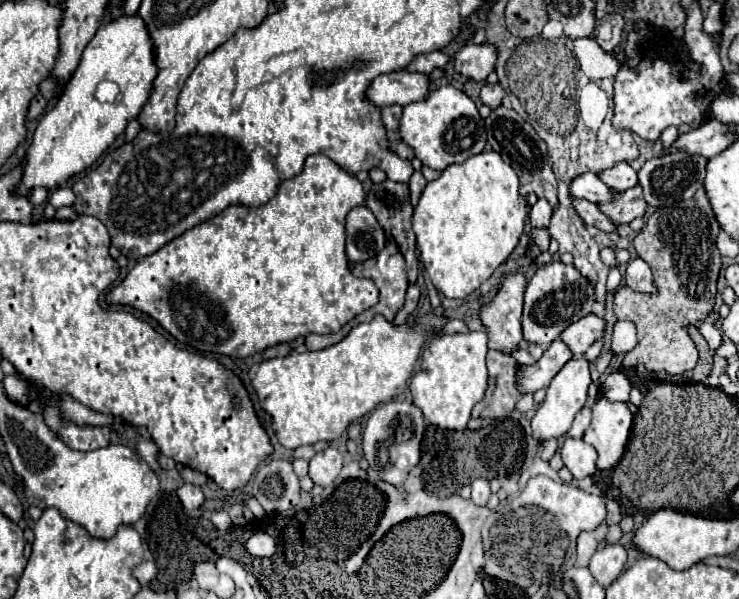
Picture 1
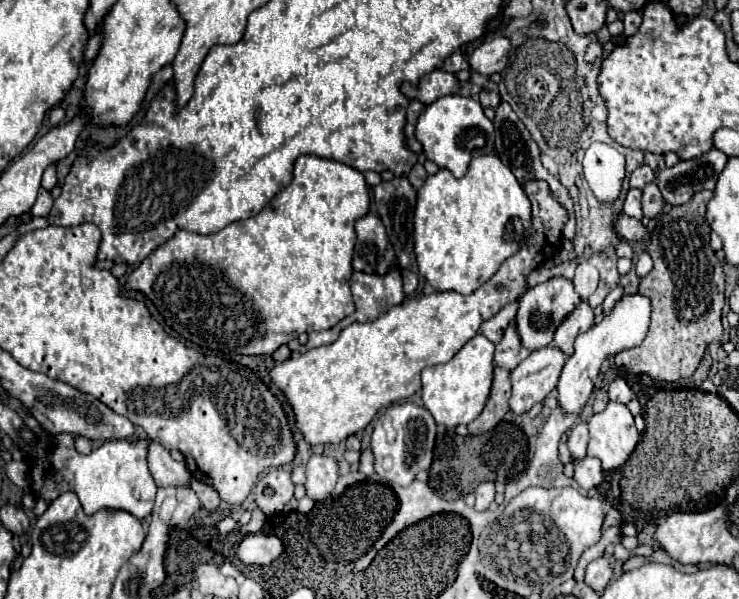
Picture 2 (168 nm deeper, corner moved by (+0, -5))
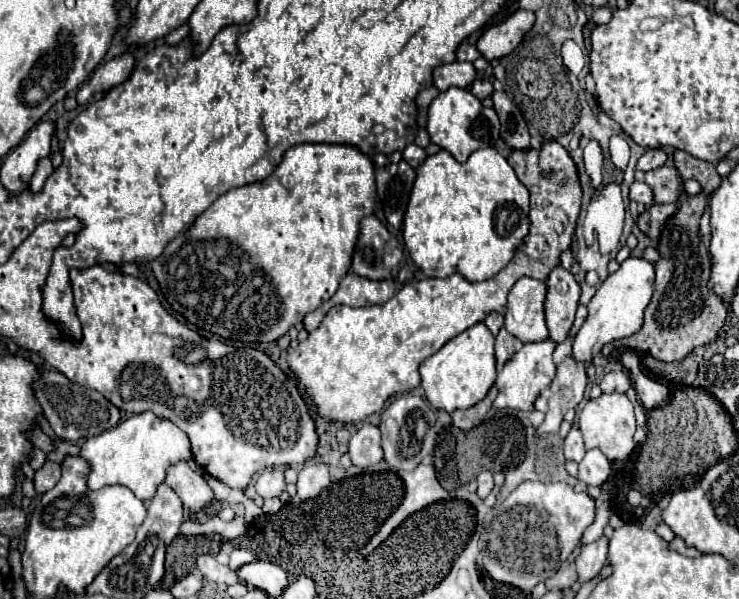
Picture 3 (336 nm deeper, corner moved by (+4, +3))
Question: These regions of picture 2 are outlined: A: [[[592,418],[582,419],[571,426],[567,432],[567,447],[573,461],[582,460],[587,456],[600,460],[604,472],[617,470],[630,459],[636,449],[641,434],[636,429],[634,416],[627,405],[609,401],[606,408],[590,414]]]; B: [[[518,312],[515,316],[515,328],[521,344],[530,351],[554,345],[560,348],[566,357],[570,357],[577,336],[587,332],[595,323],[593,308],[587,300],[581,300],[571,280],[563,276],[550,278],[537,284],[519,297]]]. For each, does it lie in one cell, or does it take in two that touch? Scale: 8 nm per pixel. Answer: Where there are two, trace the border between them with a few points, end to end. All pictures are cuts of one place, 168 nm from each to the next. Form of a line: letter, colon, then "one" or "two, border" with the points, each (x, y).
A: two, border (587, 420), (588, 438), (587, 455)
B: two, border (581, 301), (555, 328), (552, 343)

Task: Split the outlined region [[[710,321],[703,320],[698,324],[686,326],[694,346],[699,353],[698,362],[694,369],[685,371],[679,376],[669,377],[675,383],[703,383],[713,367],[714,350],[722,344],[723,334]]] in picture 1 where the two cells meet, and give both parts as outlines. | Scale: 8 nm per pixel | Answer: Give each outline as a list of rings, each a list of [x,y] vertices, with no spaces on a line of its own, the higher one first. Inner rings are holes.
[[[703,320],[697,324],[698,331],[704,336],[706,342],[708,342],[710,350],[716,350],[718,346],[722,344],[723,334],[719,331],[715,325],[710,323],[710,321]]]
[[[689,324],[686,326],[687,333],[689,333],[694,346],[699,353],[698,362],[694,369],[685,371],[679,376],[669,377],[670,381],[675,383],[703,383],[708,377],[710,370],[713,367],[713,355],[714,351],[710,350],[708,342],[704,339],[704,336],[698,331],[697,324]]]

